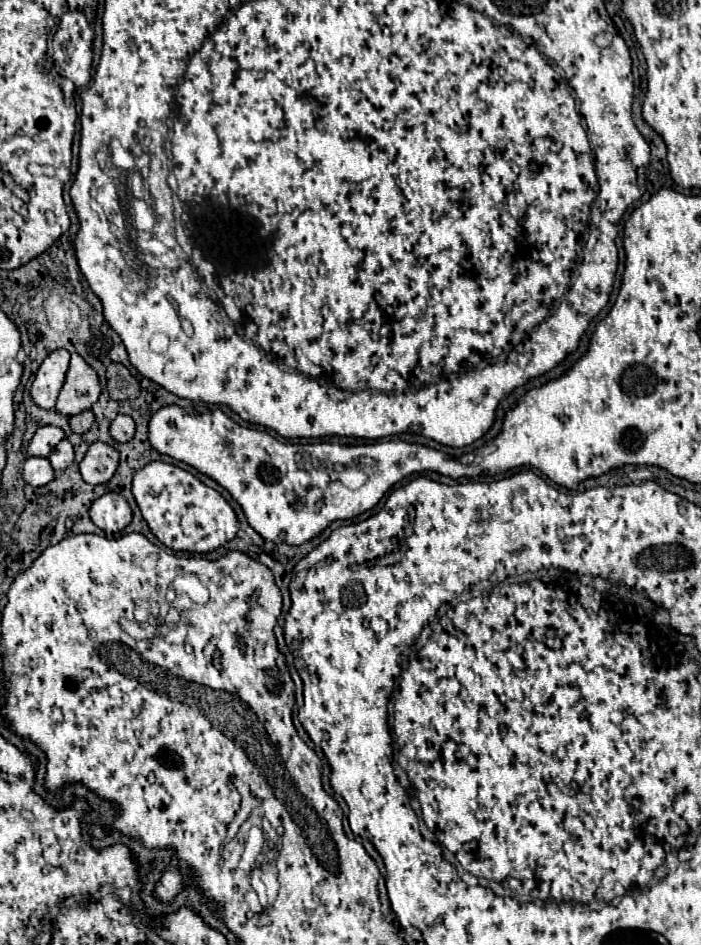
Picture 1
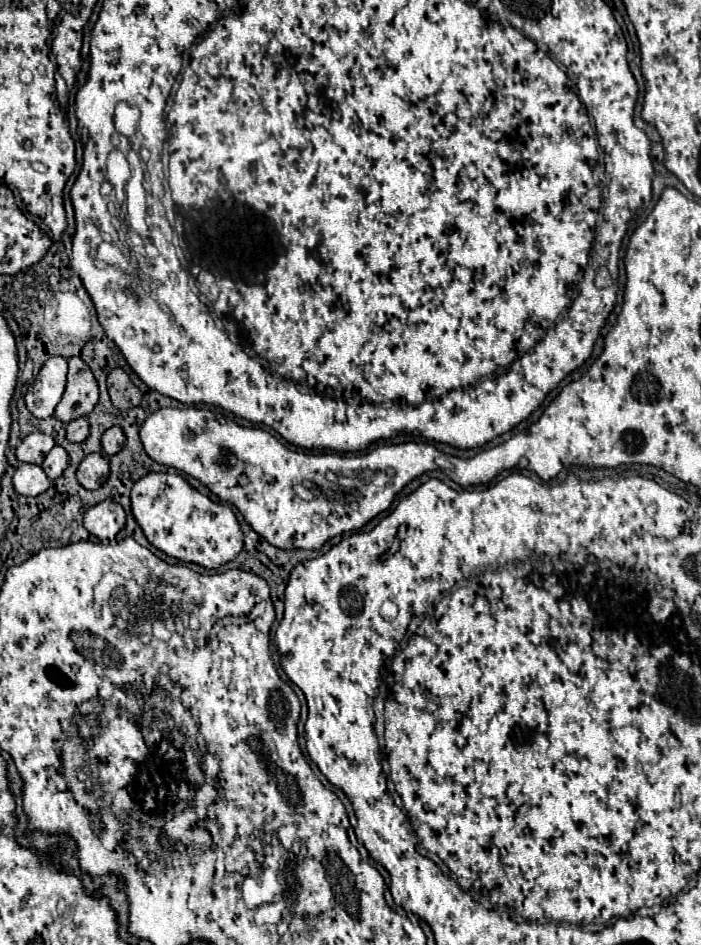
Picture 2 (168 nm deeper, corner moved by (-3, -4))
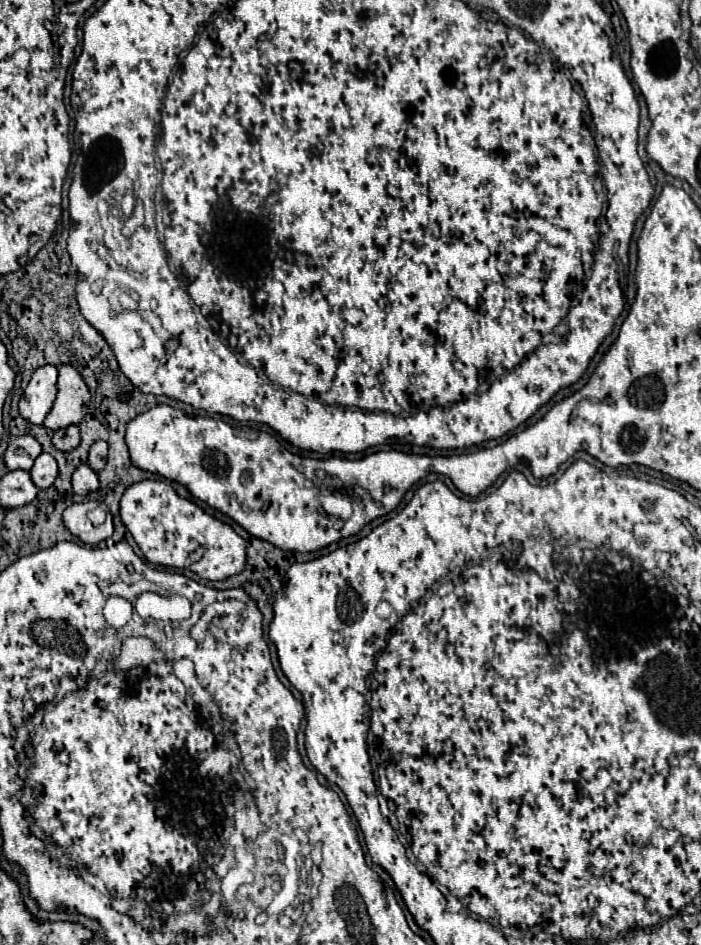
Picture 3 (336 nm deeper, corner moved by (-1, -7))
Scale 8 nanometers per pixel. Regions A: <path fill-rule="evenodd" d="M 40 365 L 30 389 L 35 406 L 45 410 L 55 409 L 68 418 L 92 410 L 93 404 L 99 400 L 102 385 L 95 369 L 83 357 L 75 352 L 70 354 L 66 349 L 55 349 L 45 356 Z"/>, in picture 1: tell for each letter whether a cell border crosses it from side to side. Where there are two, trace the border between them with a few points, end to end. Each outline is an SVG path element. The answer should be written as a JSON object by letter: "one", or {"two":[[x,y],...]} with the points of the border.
{"A":{"two":[[70,354],[65,378],[57,395],[54,408]]}}

